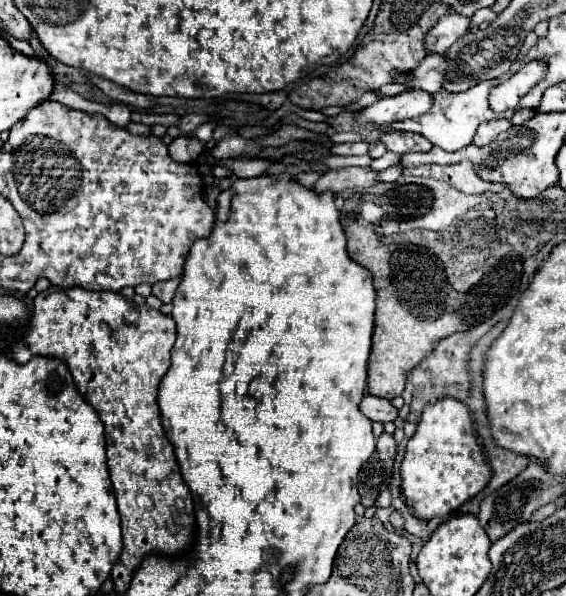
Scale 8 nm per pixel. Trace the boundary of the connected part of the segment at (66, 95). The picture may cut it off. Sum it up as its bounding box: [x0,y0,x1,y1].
[49,90,99,112]

